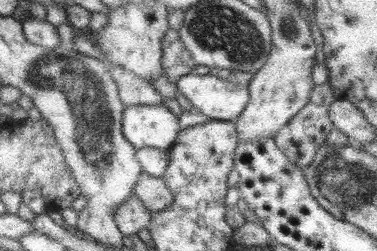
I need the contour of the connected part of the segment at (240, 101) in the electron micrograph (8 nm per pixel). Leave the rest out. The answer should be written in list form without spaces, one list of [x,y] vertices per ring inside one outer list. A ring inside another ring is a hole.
[[[184,75],[175,81],[180,91],[205,117],[212,120],[236,119],[250,99],[249,88],[213,75]]]

